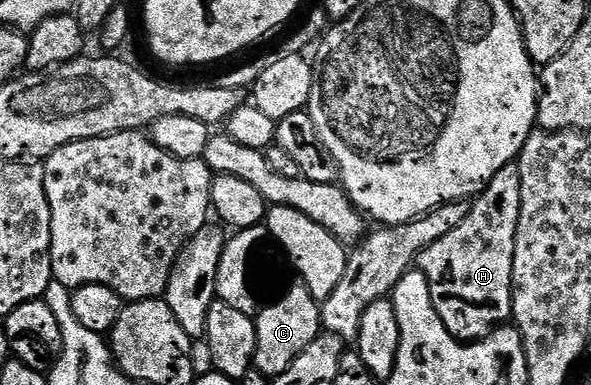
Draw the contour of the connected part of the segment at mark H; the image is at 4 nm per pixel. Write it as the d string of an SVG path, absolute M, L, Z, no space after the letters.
M512 164L487 181L483 193L471 202L469 216L453 232L419 254L417 269L427 277L437 316L458 342L477 342L512 321L513 248L520 220L521 172Z

